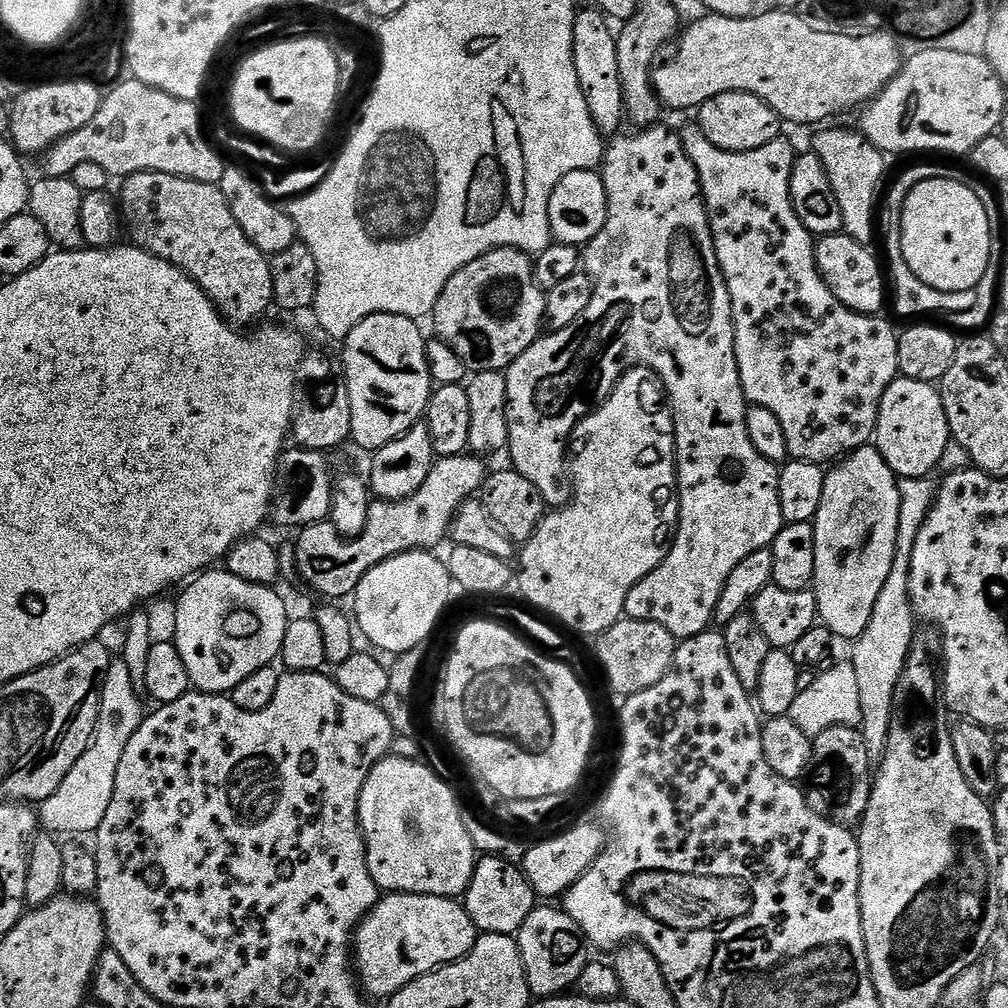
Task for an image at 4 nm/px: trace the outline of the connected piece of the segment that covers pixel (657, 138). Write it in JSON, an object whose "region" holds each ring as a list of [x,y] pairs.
{"region":[[[653,126],[643,130],[633,131],[633,136],[620,134],[615,137],[604,149],[604,162],[602,165],[602,175],[606,186],[606,198],[608,199],[608,213],[606,214],[606,226],[598,230],[598,234],[582,252],[582,268],[588,273],[589,278],[594,282],[594,298],[590,298],[590,306],[586,306],[586,311],[582,318],[574,318],[566,330],[548,332],[541,335],[539,340],[535,340],[516,361],[506,369],[508,381],[506,390],[508,391],[508,446],[506,456],[512,459],[511,467],[522,478],[527,478],[542,494],[545,505],[549,509],[555,510],[565,508],[572,500],[572,481],[570,479],[570,441],[572,431],[580,425],[582,420],[595,408],[607,400],[608,395],[615,390],[618,381],[623,378],[625,372],[632,368],[643,366],[652,368],[662,378],[664,390],[668,394],[668,399],[672,406],[672,417],[674,418],[674,430],[676,431],[676,491],[680,493],[680,522],[676,526],[676,531],[672,538],[672,547],[668,549],[666,558],[626,598],[624,616],[629,620],[649,620],[658,622],[658,626],[666,626],[670,634],[676,637],[677,641],[689,640],[692,636],[697,636],[709,631],[713,623],[718,598],[722,598],[722,590],[750,554],[754,550],[762,550],[773,544],[776,536],[784,529],[785,523],[782,518],[782,502],[778,502],[778,482],[780,481],[780,468],[773,464],[771,460],[762,458],[758,450],[754,450],[754,442],[750,442],[750,434],[746,434],[746,414],[749,405],[744,398],[742,382],[738,374],[738,358],[734,350],[734,322],[732,321],[732,307],[730,306],[730,294],[726,290],[726,282],[722,270],[718,266],[718,254],[714,250],[714,238],[710,230],[708,221],[708,208],[704,204],[704,195],[698,182],[698,170],[694,170],[694,162],[686,158],[686,150],[680,141],[679,131],[664,128],[665,126]]]}

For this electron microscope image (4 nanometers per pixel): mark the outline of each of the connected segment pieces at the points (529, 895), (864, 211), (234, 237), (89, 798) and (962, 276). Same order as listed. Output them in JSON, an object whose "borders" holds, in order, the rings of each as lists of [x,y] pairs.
{"borders":[[[[481,855],[470,878],[470,886],[462,897],[464,909],[470,914],[477,933],[506,934],[515,936],[522,922],[538,907],[538,897],[524,876],[520,864],[511,864],[497,856]]],[[[824,126],[819,129],[820,132],[817,134],[816,137],[813,138],[812,144],[810,144],[811,151],[816,153],[816,157],[822,162],[822,166],[826,166],[826,174],[830,178],[830,186],[834,186],[834,198],[838,198],[838,206],[842,210],[842,222],[844,223],[844,232],[850,238],[854,238],[859,244],[868,246],[871,245],[873,242],[872,240],[872,231],[875,230],[876,224],[876,191],[880,188],[880,183],[884,180],[884,160],[886,160],[885,153],[878,151],[872,143],[867,140],[866,137],[860,135],[859,131],[852,130],[850,132],[846,128],[828,128],[832,126]]],[[[135,172],[132,176],[123,177],[121,184],[124,185],[118,193],[118,203],[123,227],[127,235],[128,232],[132,235],[131,243],[135,247],[183,270],[197,286],[204,289],[229,324],[252,326],[265,319],[263,316],[267,314],[268,307],[273,307],[276,299],[269,257],[260,252],[258,246],[246,238],[246,234],[242,234],[242,226],[238,226],[234,214],[230,214],[230,206],[226,206],[226,198],[219,186],[161,172]]],[[[113,659],[110,674],[106,674],[106,686],[102,686],[98,722],[92,741],[88,743],[82,758],[74,762],[74,770],[62,778],[62,786],[58,786],[58,790],[54,790],[54,794],[39,805],[38,824],[45,833],[60,838],[80,838],[83,832],[95,834],[98,826],[102,826],[102,818],[106,818],[106,809],[110,807],[110,798],[114,798],[118,762],[122,762],[122,753],[146,715],[146,708],[140,705],[140,696],[130,678],[130,670],[126,670],[124,659]]],[[[948,176],[921,178],[910,190],[903,208],[899,209],[900,229],[902,230],[902,254],[906,266],[918,274],[926,286],[934,286],[939,292],[970,292],[980,287],[982,274],[990,266],[990,254],[994,247],[994,229],[982,206],[975,187],[960,180],[951,180]]]]}

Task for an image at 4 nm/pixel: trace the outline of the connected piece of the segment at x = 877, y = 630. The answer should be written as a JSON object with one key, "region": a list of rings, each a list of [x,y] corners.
{"region":[[[932,478],[900,484],[898,542],[894,562],[882,591],[878,593],[878,602],[874,602],[874,614],[870,614],[866,630],[851,645],[850,663],[854,666],[854,674],[858,674],[858,691],[862,698],[858,731],[866,742],[866,754],[873,762],[879,762],[884,756],[886,742],[890,738],[896,687],[902,678],[902,670],[908,664],[912,639],[918,631],[918,617],[912,611],[910,602],[910,558],[914,554],[914,542],[918,542],[918,530],[922,530],[932,503],[936,501],[937,487],[937,481]]]}

